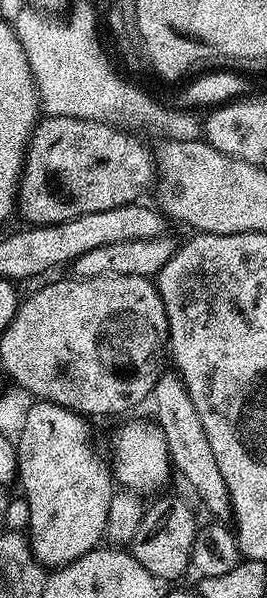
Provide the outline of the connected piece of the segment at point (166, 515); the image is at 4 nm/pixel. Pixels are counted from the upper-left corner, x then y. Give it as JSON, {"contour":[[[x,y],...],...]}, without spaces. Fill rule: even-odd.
{"contour":[[[163,497],[146,506],[141,519],[141,527],[137,527],[137,535],[131,540],[129,551],[160,582],[175,581],[183,572],[191,569],[191,548],[197,528],[195,513],[179,497]]]}

